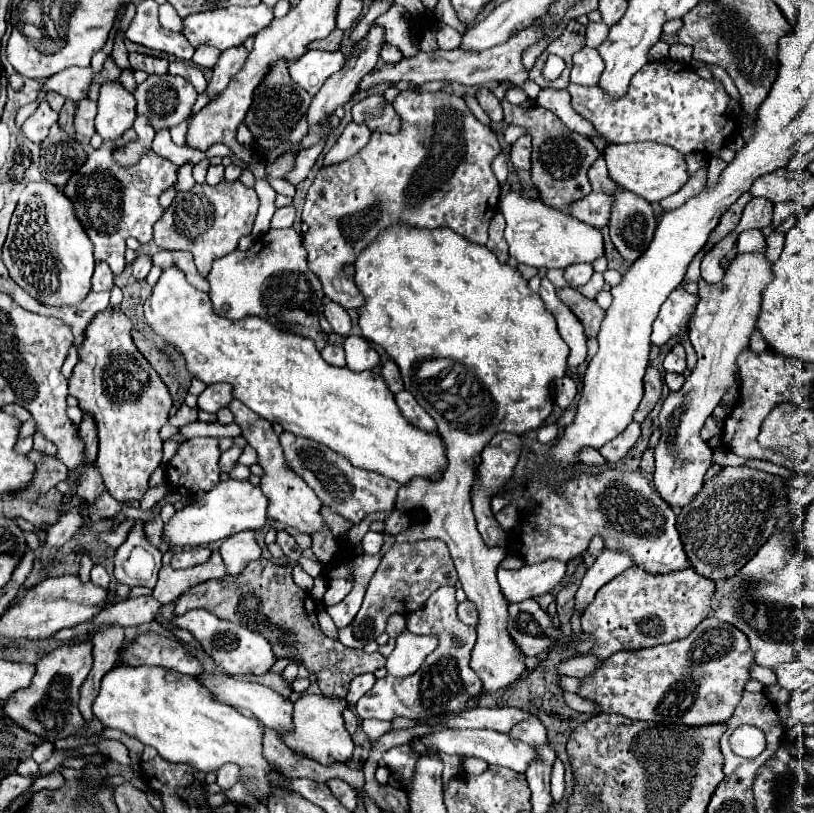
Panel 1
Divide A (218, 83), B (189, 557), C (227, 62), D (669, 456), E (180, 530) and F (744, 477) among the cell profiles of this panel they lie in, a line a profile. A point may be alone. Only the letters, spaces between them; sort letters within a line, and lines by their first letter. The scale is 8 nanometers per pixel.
A C
B
D
E
F

